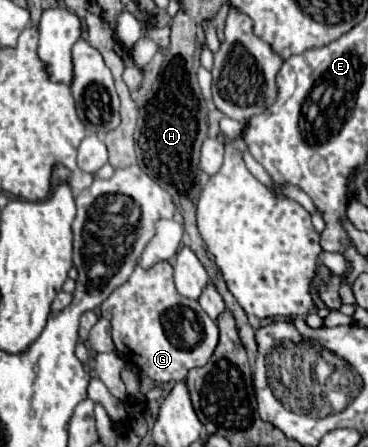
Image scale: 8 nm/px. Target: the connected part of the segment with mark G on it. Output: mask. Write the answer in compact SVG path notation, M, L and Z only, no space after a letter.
M159 262L149 270L137 266L131 278L121 288L115 288L101 304L101 316L111 322L111 334L119 356L125 362L137 366L153 382L161 384L185 380L191 368L205 366L219 340L219 328L215 320L211 320L195 300L189 300L177 292L173 284L173 266L169 262Z

